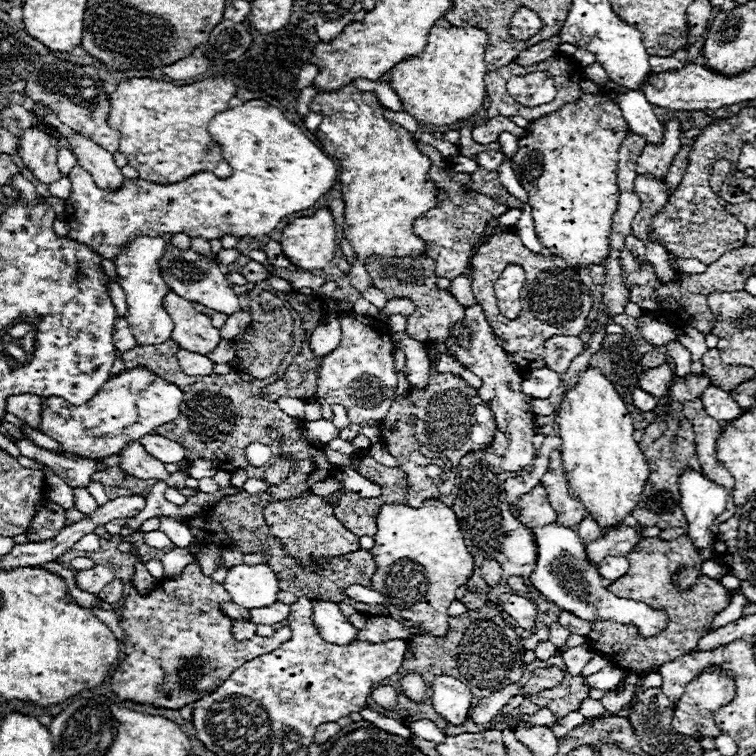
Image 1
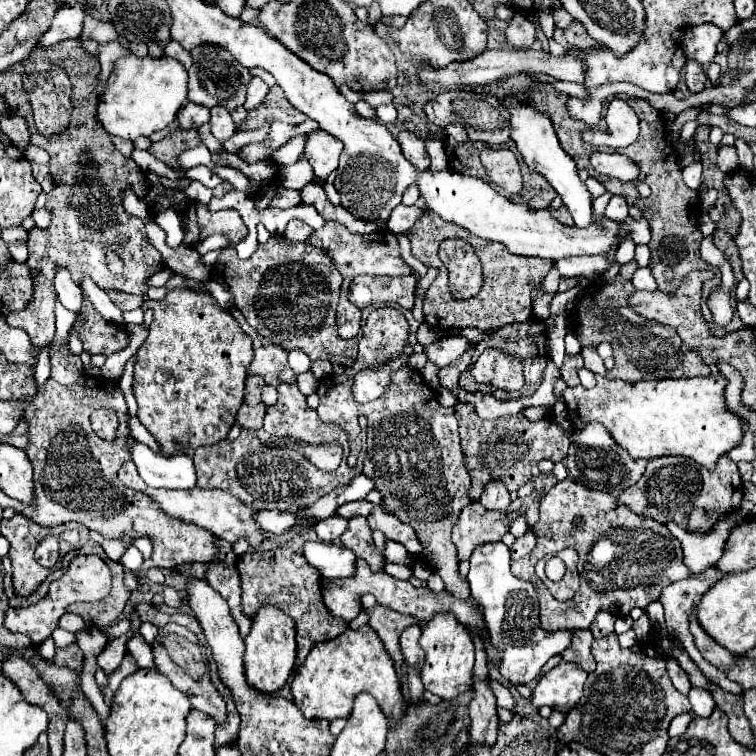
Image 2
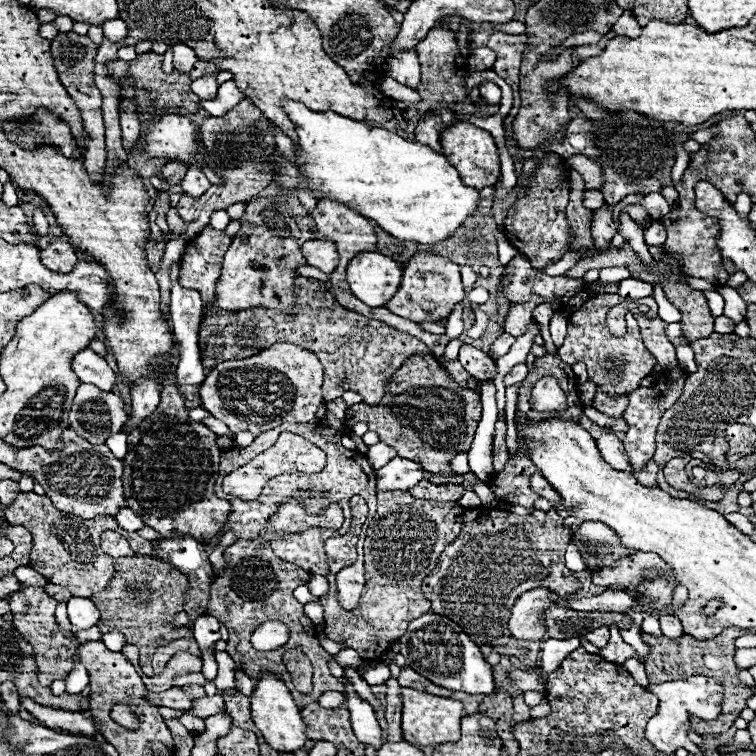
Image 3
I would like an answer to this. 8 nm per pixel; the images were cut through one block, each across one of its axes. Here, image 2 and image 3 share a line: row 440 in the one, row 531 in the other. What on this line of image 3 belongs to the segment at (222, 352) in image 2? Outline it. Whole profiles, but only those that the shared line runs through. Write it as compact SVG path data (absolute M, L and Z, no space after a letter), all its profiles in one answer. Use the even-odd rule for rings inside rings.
M174 372L168 374L158 408L128 434L128 454L124 456L122 474L128 508L164 538L184 534L190 534L198 542L212 538L224 528L230 514L230 504L214 494L220 454L216 434L202 422L188 418L182 394L174 382Z

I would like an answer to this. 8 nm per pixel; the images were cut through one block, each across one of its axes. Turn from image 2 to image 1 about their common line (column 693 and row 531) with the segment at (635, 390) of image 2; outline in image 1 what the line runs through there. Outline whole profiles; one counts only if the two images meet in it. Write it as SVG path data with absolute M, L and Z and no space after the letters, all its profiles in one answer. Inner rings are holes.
M434 498L424 500L420 508L406 504L382 506L370 554L374 554L378 566L370 588L384 596L384 606L390 616L408 628L422 624L428 634L446 636L450 620L446 610L456 598L456 588L464 584L474 570L454 510Z

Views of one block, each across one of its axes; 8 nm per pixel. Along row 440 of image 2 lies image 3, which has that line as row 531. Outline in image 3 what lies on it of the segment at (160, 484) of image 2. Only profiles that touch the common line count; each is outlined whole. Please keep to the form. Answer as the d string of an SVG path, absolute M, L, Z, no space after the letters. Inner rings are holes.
M122 508L114 518L120 524L120 528L124 528L128 532L138 532L140 528L144 528L144 522L130 508Z

